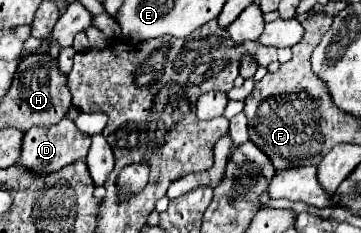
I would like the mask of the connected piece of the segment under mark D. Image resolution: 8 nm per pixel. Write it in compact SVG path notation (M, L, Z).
M62 119L58 125L48 127L48 129L40 129L40 127L32 127L24 133L22 137L22 149L20 149L20 157L18 157L18 165L22 165L24 169L32 171L34 175L48 175L54 173L70 163L76 163L80 159L86 159L88 149L90 149L90 135L80 133L80 129L70 121L70 119Z

